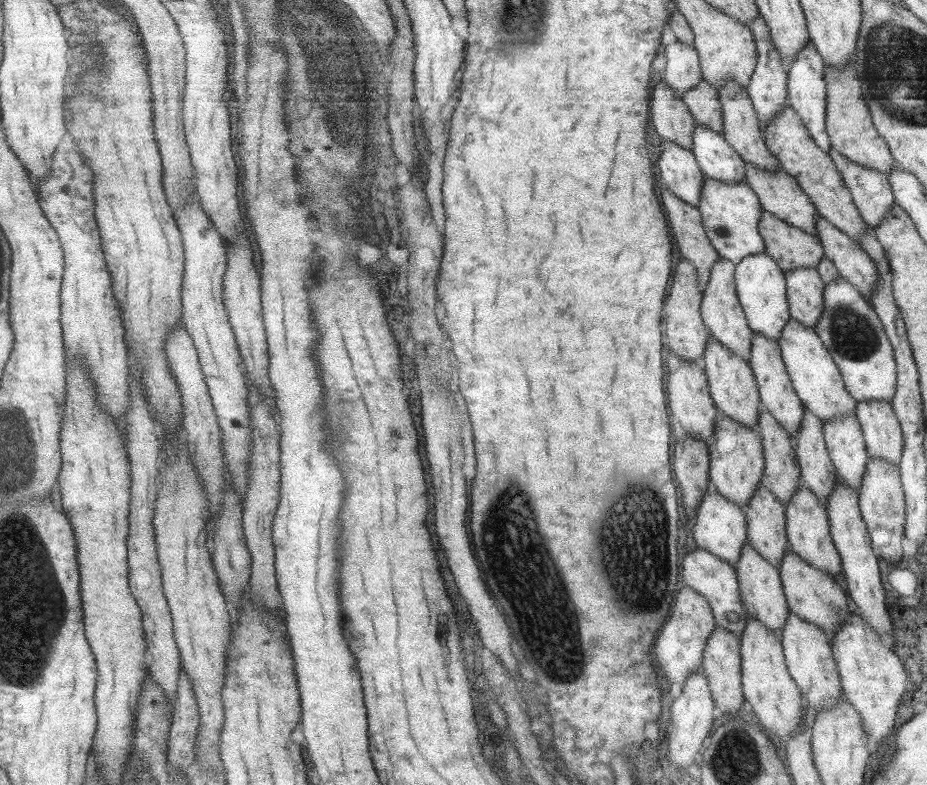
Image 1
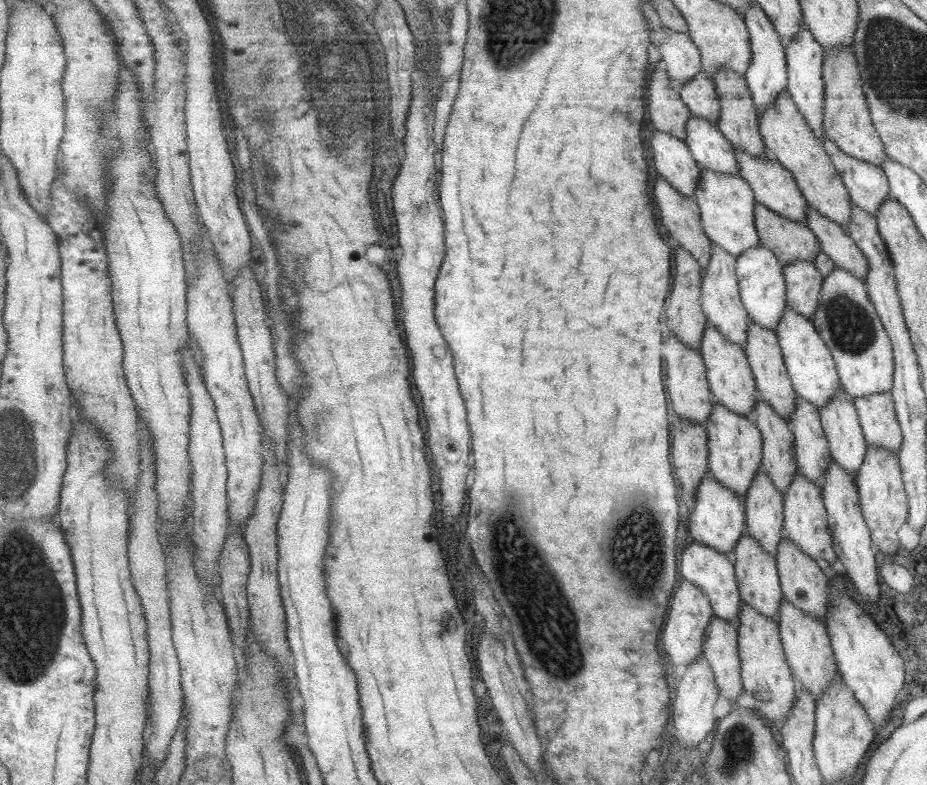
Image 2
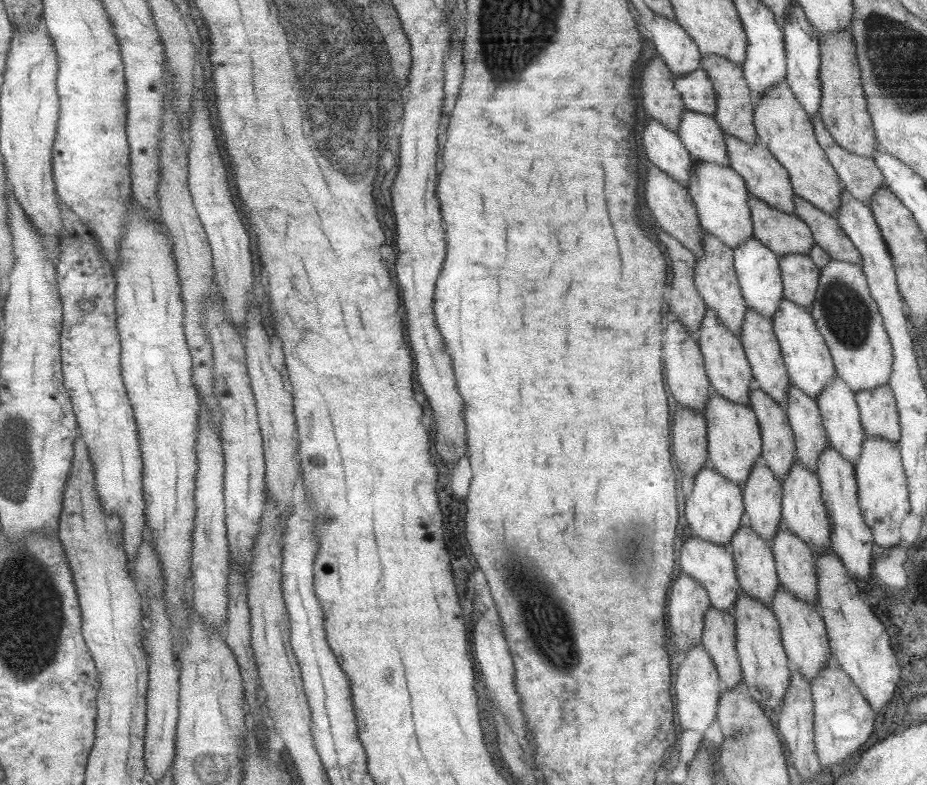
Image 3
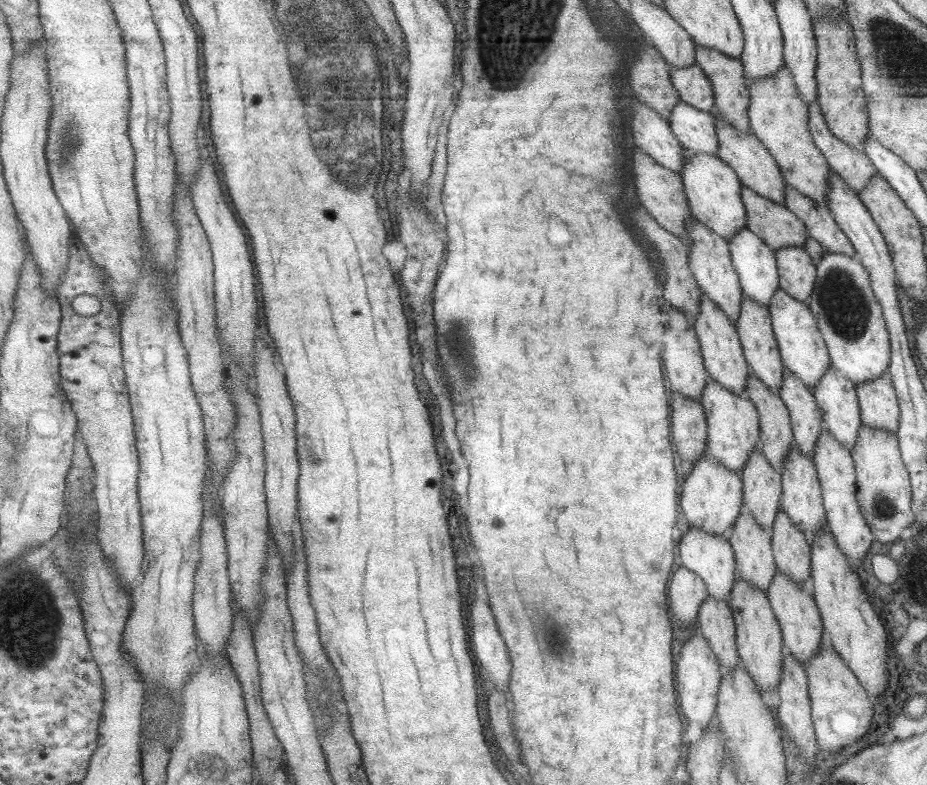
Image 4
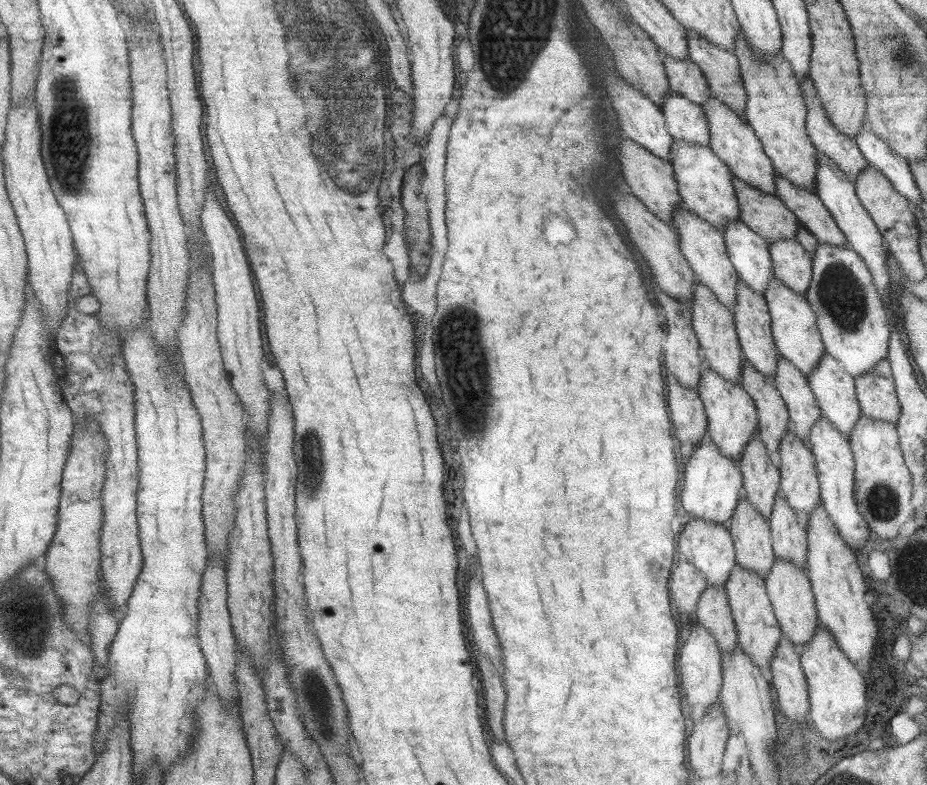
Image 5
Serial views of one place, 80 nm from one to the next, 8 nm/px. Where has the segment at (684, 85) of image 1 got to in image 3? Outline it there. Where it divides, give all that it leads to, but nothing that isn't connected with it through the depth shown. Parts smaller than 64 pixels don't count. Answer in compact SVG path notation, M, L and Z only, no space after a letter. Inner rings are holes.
M654 13L652 20L645 20L641 14L638 16L638 23L651 34L651 46L656 51L655 54L667 65L672 74L685 74L692 70L701 68L700 56L702 55L697 45L691 40L689 34L685 32L675 21Z

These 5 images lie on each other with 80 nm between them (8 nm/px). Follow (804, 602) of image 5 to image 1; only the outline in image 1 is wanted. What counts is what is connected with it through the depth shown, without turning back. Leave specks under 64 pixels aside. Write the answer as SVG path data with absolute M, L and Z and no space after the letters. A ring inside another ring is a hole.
M789 611L779 640L786 669L809 706L817 712L819 709L828 709L842 701L840 676L832 656L830 640L823 634L823 630L819 630L815 624L808 623Z

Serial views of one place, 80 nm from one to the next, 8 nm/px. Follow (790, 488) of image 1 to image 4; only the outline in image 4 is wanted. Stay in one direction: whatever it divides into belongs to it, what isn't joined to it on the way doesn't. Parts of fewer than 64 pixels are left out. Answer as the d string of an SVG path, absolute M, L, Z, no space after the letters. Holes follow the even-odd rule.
M755 375L747 379L743 394L758 412L760 433L756 449L773 468L781 470L782 462L793 442L788 410L778 393L767 388Z

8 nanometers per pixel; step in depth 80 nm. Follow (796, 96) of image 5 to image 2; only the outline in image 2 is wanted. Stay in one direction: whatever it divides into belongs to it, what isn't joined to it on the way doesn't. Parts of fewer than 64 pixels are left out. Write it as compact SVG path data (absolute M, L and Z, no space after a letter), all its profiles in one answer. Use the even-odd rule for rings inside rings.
M786 88L780 90L776 99L759 113L758 131L769 155L793 176L795 185L806 200L806 204L812 206L818 214L825 216L829 221L845 228L851 218L850 196L829 156L824 152L820 140L807 126Z

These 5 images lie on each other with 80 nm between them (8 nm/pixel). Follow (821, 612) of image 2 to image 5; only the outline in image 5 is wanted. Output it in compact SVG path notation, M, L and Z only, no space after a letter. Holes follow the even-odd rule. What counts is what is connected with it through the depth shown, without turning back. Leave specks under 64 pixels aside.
M778 492L769 516L772 551L775 557L788 560L805 570L806 525L799 520L788 502Z

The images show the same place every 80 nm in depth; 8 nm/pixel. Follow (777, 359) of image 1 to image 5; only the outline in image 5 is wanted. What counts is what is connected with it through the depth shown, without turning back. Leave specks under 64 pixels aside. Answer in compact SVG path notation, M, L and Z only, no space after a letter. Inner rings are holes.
M738 278L734 301L732 317L734 318L734 327L740 344L741 356L743 360L751 363L754 369L773 379L778 350L770 331L770 314L768 313L766 300L761 294L753 292Z

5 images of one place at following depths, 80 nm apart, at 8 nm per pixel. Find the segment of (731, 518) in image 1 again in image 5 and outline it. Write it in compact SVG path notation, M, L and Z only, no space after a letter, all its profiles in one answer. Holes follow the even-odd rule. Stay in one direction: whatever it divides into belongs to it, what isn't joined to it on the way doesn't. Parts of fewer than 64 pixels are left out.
M707 434L701 437L690 453L683 467L683 485L678 504L691 517L727 524L742 495L742 474L738 463L721 454Z

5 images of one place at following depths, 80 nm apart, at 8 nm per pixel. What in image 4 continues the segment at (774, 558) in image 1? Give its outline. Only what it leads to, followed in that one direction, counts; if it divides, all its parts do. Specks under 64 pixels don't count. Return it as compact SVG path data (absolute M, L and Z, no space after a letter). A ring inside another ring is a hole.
M757 449L749 453L740 470L742 506L762 529L771 528L780 508L780 473Z

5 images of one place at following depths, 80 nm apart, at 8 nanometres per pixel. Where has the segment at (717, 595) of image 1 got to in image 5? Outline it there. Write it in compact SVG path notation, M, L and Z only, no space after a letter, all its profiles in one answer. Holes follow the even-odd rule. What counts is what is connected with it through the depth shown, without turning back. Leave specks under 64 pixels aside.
M690 517L690 519L679 528L677 538L681 557L690 562L706 578L707 584L723 587L726 578L735 562L734 544L724 523L711 522L702 518Z

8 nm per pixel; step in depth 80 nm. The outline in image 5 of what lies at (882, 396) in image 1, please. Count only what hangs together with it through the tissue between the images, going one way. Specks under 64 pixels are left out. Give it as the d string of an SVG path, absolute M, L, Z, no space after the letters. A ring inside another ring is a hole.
M818 242L811 255L811 278L805 298L815 313L816 323L824 346L830 354L853 378L876 365L888 351L891 332L888 312L882 298L873 284L871 273L859 255L851 248Z

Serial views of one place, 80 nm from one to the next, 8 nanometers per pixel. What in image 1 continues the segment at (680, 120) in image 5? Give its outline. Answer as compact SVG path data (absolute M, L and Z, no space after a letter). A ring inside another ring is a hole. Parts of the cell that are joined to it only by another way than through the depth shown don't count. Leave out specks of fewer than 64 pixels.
M696 122L690 152L704 178L719 182L743 182L745 164L720 132Z

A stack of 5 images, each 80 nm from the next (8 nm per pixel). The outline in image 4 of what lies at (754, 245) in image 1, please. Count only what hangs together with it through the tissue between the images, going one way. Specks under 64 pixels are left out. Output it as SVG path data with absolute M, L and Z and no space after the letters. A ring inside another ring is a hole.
M683 148L683 166L680 172L683 194L694 220L701 222L725 240L745 226L747 218L740 197L741 182L725 162L711 154L694 154Z

